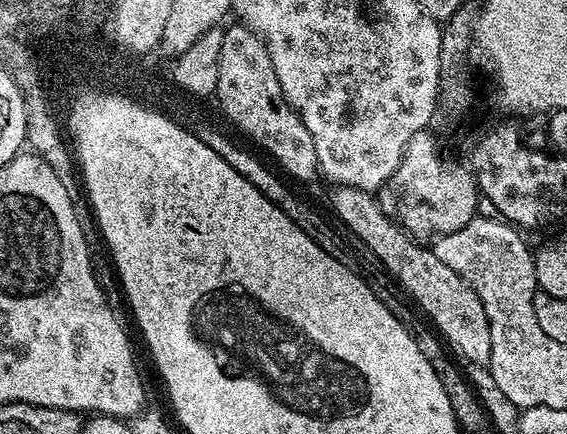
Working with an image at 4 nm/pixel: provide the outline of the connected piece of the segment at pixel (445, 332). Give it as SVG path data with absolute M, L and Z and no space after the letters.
M340 186L334 187L332 191L333 208L338 218L377 255L378 262L401 283L400 291L424 313L428 323L439 333L440 339L454 353L457 351L462 361L488 365L491 358L491 326L487 322L483 302L479 302L479 294L475 294L473 287L459 274L455 274L447 262L439 262L432 247L425 245L424 248L421 245L424 243L418 242L390 216L383 214L374 193Z

